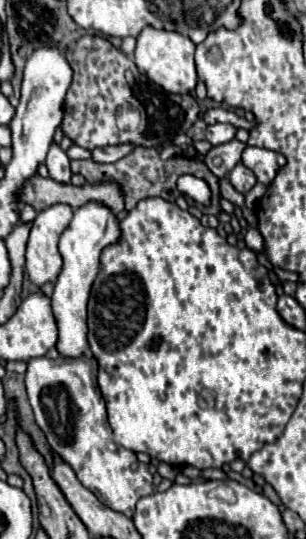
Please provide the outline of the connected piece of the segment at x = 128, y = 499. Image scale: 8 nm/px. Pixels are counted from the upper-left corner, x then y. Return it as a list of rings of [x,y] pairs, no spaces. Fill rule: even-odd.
[[[84,354],[82,358],[34,358],[28,362],[26,370],[26,390],[28,398],[36,416],[36,422],[40,430],[46,434],[46,440],[50,448],[66,462],[72,466],[76,472],[78,480],[108,508],[122,512],[124,516],[132,518],[134,516],[134,506],[142,496],[148,496],[154,492],[152,484],[152,474],[148,472],[148,464],[140,462],[132,450],[126,450],[118,446],[112,438],[112,428],[108,424],[108,414],[106,414],[106,402],[102,398],[102,392],[96,384],[96,358],[92,354]]]

